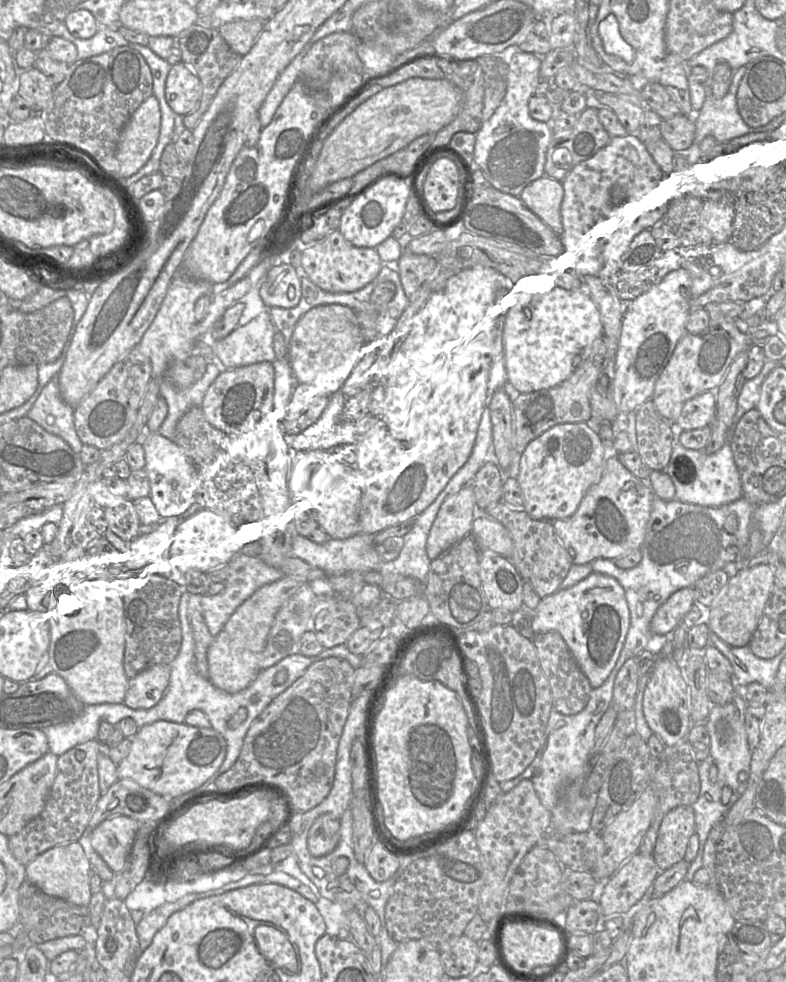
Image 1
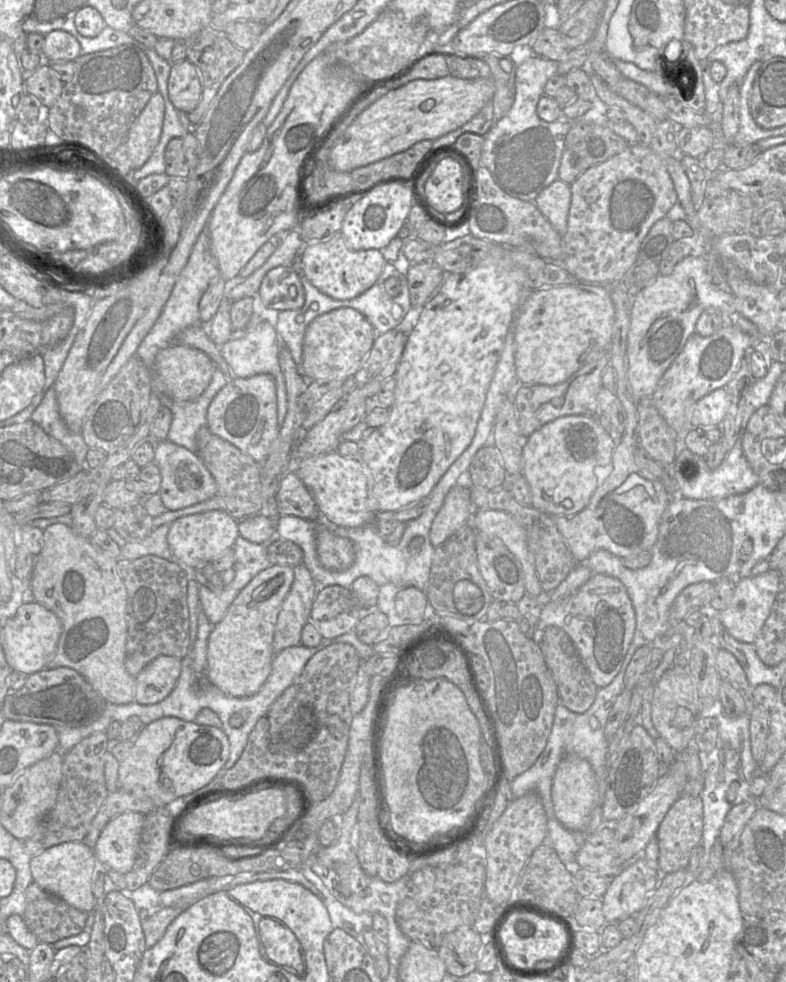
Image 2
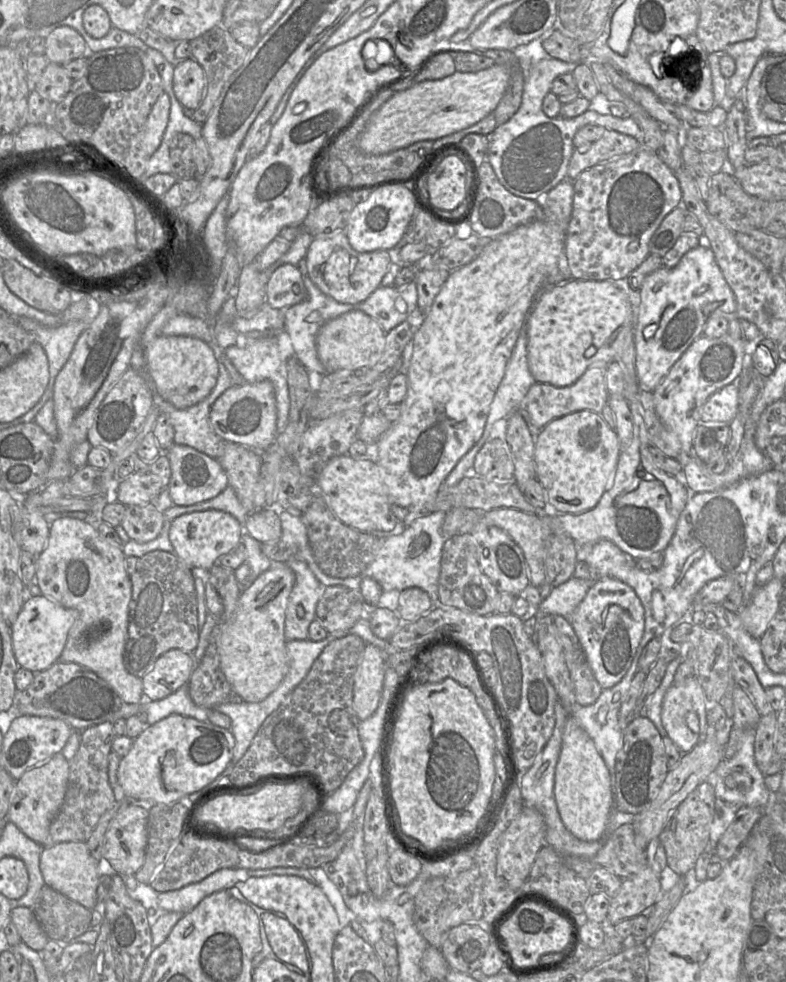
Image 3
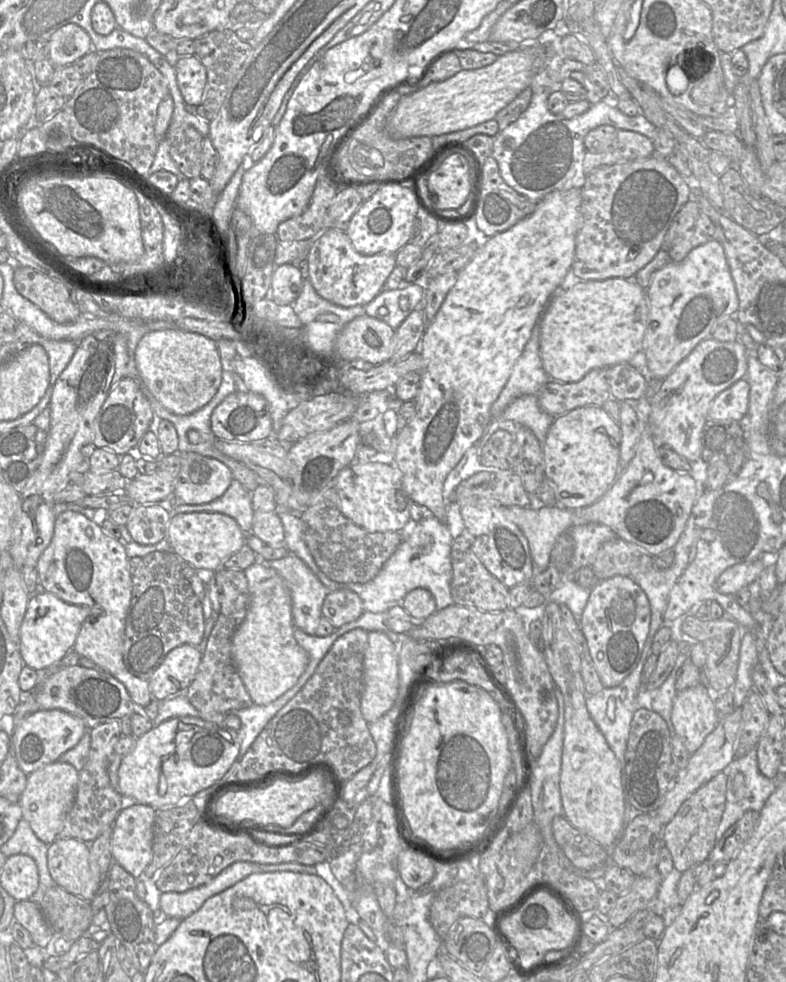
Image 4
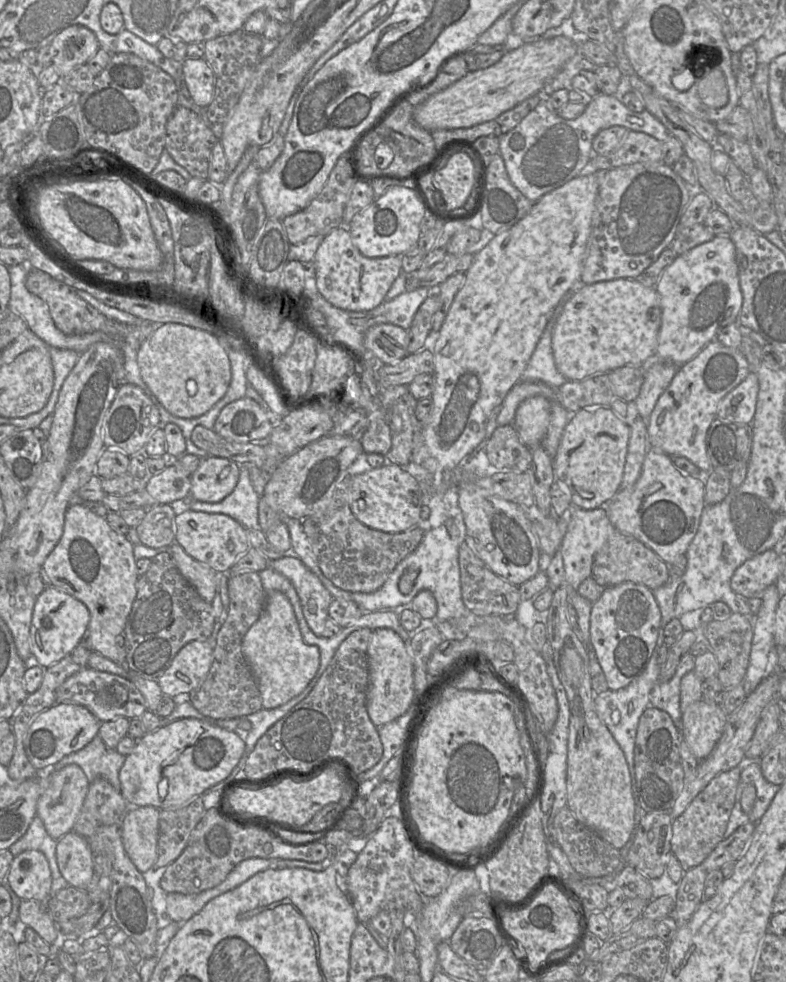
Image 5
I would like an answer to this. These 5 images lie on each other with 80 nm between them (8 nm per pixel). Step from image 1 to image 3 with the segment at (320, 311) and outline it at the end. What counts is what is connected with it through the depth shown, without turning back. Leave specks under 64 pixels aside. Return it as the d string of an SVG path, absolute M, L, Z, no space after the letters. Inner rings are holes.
M359 310L344 313L326 322L316 336L317 355L327 372L372 367L382 356L385 343L386 332L375 319Z

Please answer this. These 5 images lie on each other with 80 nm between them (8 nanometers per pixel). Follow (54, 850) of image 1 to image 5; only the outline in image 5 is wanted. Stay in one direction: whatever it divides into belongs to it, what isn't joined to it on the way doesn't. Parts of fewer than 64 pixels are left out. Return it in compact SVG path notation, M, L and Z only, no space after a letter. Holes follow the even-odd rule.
M71 831L56 847L59 871L69 886L87 891L93 876L93 853L86 838Z

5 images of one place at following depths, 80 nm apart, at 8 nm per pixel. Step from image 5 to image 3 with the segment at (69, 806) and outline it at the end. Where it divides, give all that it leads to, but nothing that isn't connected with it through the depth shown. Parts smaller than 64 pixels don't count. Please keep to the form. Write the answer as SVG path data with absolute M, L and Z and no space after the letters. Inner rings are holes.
M57 753L29 769L16 781L12 791L6 821L15 824L26 836L39 844L46 844L49 828L56 817L66 793L69 763Z

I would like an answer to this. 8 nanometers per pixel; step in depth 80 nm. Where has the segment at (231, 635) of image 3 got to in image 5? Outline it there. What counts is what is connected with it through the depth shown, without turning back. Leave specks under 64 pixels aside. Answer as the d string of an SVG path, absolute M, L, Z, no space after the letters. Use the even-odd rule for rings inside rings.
M280 592L266 593L262 614L242 640L242 653L256 679L263 709L281 706L300 694L320 665L319 649L305 643L293 608Z

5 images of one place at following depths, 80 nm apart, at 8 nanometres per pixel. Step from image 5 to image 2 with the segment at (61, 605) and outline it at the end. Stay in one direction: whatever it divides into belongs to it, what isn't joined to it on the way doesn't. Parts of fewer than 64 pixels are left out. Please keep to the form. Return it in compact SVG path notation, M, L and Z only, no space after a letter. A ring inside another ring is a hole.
M34 601L22 604L16 614L3 621L2 641L5 658L13 672L32 675L43 670L55 657L62 624L55 613Z

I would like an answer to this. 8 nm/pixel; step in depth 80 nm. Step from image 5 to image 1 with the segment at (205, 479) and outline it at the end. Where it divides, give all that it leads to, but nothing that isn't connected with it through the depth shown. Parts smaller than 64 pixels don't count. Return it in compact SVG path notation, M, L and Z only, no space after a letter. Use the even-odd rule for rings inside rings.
M146 433L141 444L144 448L146 467L150 480L150 498L161 517L177 517L186 512L197 500L200 478L191 461L171 440L159 433Z

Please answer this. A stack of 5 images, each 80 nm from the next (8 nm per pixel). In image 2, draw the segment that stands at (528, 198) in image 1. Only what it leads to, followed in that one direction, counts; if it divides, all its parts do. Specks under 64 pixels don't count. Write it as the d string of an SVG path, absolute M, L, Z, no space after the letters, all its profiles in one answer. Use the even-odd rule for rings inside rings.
M557 179L533 201L562 238L567 231L571 197L570 184Z

